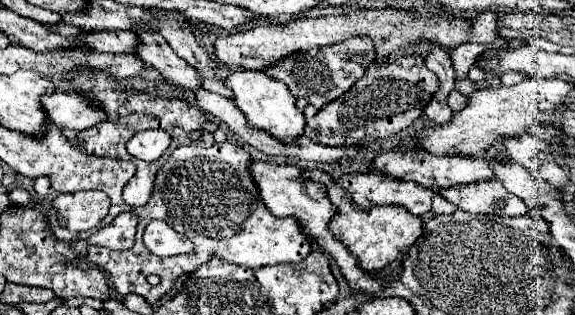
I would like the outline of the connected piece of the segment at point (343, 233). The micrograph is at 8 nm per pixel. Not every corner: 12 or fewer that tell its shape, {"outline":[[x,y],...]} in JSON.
{"outline":[[328,173],[328,229],[364,271],[384,269],[422,233],[404,207],[366,211]]}

